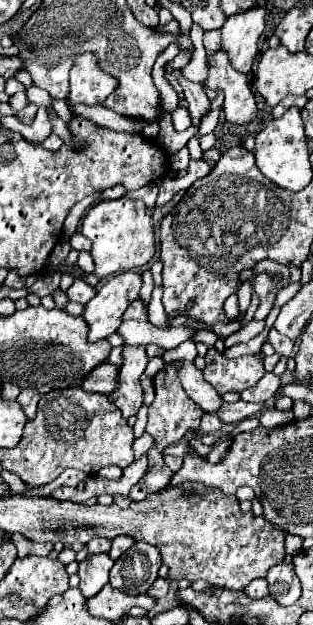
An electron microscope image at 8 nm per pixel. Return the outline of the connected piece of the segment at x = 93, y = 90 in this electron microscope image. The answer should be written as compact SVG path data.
M82 53L76 57L74 67L70 69L70 95L68 101L72 105L84 103L84 105L98 105L104 101L114 89L118 87L118 81L110 77L100 65L98 57L94 53Z

